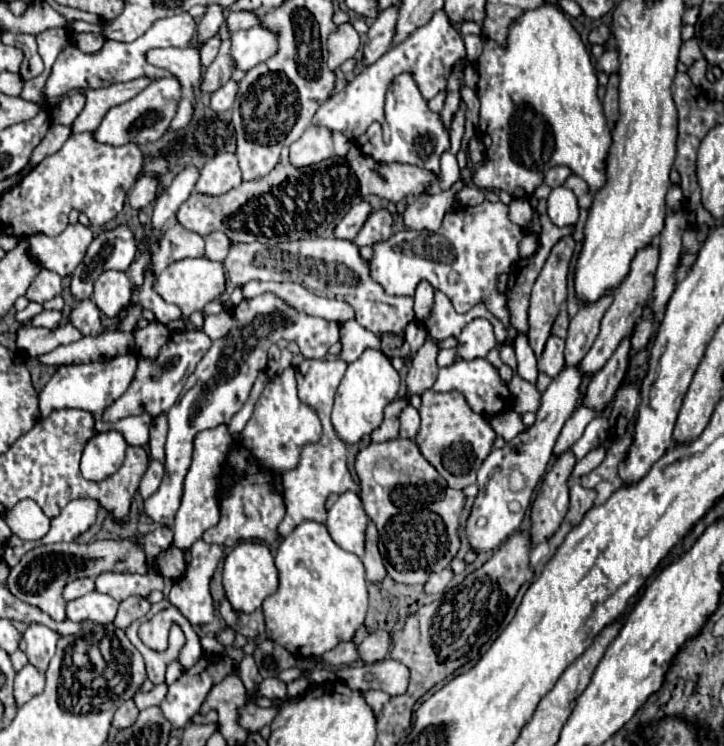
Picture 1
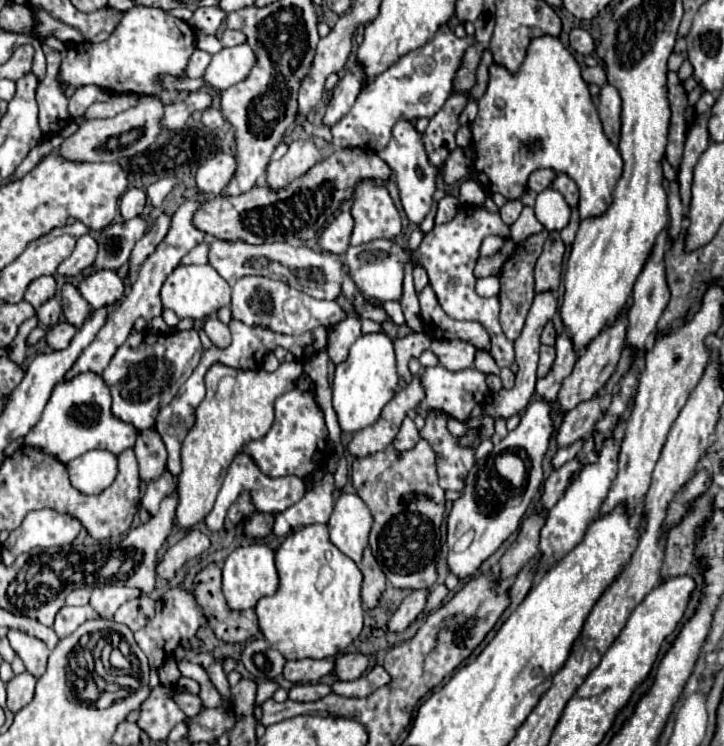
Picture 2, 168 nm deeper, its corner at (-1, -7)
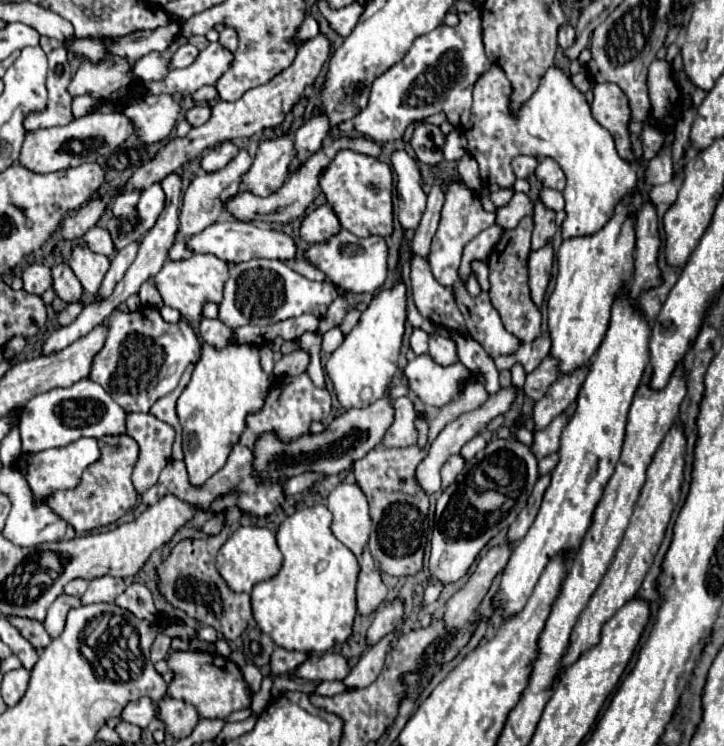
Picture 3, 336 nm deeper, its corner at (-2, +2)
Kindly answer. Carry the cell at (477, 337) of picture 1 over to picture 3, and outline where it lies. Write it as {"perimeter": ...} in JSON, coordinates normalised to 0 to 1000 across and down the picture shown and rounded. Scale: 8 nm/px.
{"perimeter":[[[594,449],[591,460],[591,476],[605,487],[605,489],[624,489],[633,484],[630,476],[630,460],[619,452],[610,449]]]}

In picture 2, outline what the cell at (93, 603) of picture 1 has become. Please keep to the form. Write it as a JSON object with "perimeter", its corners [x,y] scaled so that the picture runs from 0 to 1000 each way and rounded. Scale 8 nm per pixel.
{"perimeter":[[[87,812],[76,828],[76,847],[81,855],[95,853],[98,847],[104,847],[115,834],[120,831],[131,831],[137,828],[137,823],[131,823],[131,818],[126,818],[126,812]]]}

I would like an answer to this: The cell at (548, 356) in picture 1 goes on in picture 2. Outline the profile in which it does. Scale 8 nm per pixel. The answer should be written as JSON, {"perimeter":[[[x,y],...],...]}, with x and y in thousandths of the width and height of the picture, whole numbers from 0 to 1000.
{"perimeter":[[[747,464],[747,480],[744,480],[744,493],[742,501],[744,507],[753,507],[761,499],[761,491],[767,485],[767,464]]]}

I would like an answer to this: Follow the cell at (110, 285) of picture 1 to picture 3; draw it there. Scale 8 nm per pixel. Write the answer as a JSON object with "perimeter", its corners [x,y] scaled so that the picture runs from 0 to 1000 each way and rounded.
{"perimeter":[[[102,331],[94,355],[113,379],[119,395],[130,395],[152,358],[152,350],[146,342],[135,342],[122,331]]]}

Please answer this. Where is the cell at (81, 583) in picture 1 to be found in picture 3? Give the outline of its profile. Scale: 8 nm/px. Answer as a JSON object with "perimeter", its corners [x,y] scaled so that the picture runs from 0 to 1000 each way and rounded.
{"perimeter":[[[99,776],[99,779],[88,787],[88,795],[91,795],[91,798],[105,798],[105,800],[110,800],[110,798],[116,798],[119,787],[122,787],[122,779],[119,779],[119,776]]]}

